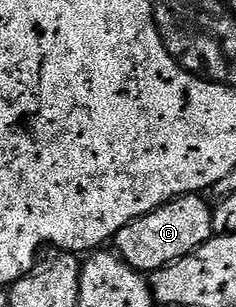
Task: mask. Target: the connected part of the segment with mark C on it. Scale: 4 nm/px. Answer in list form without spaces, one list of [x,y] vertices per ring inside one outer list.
[[[199,194],[176,196],[157,210],[129,222],[116,234],[113,241],[114,251],[129,267],[144,274],[156,272],[158,268],[197,251],[213,235],[213,208],[203,199]]]

